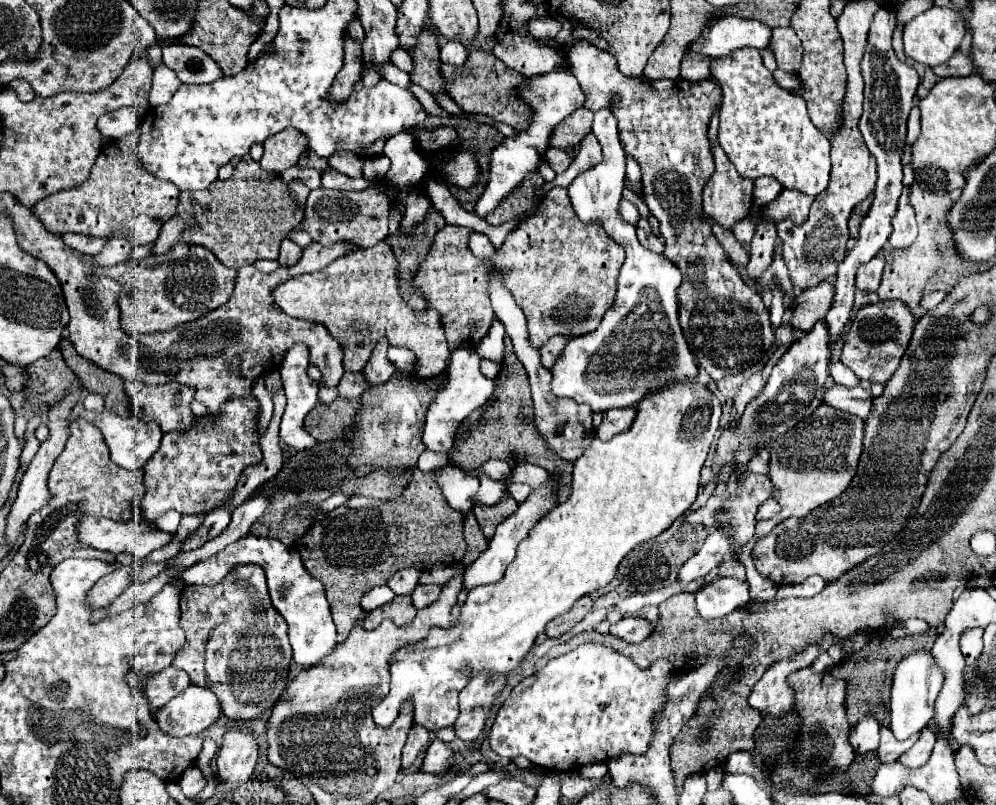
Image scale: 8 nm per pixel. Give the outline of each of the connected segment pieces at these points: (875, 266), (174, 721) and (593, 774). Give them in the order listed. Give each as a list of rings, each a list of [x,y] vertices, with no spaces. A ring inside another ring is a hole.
[[[876,255],[872,261],[864,263],[858,273],[856,273],[855,285],[856,289],[872,293],[876,291],[880,285],[880,277],[882,277],[882,269],[884,269],[886,261],[882,255]]]
[[[188,685],[184,693],[168,701],[164,709],[154,713],[162,733],[172,737],[198,735],[220,717],[220,701],[210,689]]]
[[[592,761],[588,765],[582,765],[578,773],[584,779],[600,779],[600,777],[604,777],[608,773],[608,767],[606,767],[604,761]]]

